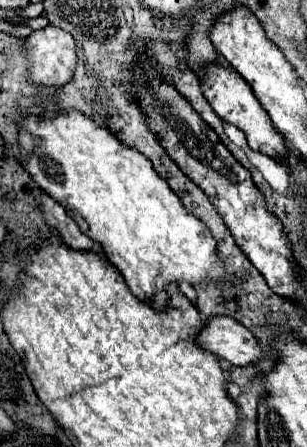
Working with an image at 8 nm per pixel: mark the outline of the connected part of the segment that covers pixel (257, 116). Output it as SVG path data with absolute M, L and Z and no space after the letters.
M210 63L210 67L208 65L204 67L204 73L200 77L200 87L202 87L202 93L204 93L206 101L210 101L212 109L216 111L216 115L222 121L232 123L232 125L236 125L238 129L242 129L246 133L250 149L266 153L266 155L270 155L274 159L276 157L278 159L286 157L288 149L286 149L284 139L272 127L272 121L270 121L268 113L262 109L262 105L258 103L258 99L254 97L252 89L250 89L250 85L238 75L238 71L234 71L230 67L224 67L224 65L218 65L218 63Z

